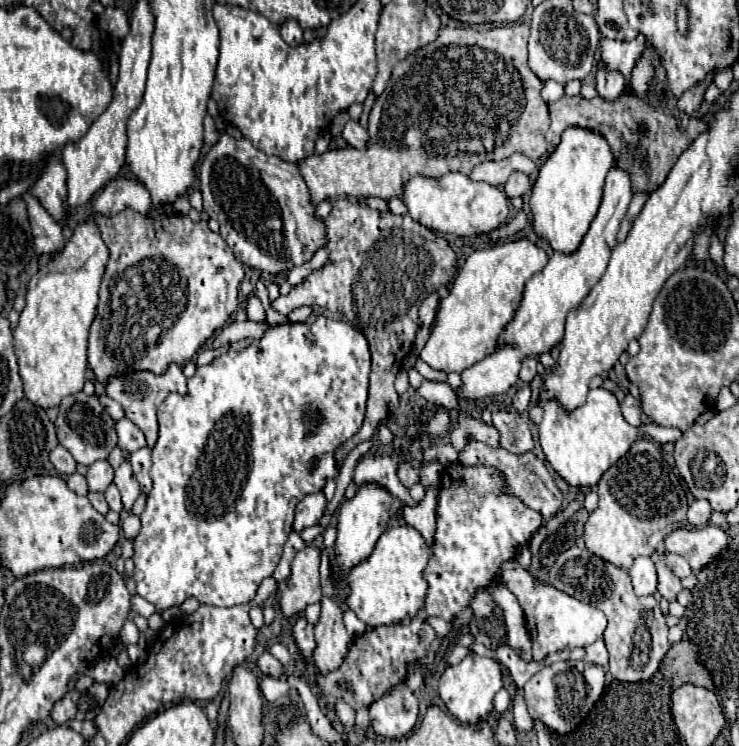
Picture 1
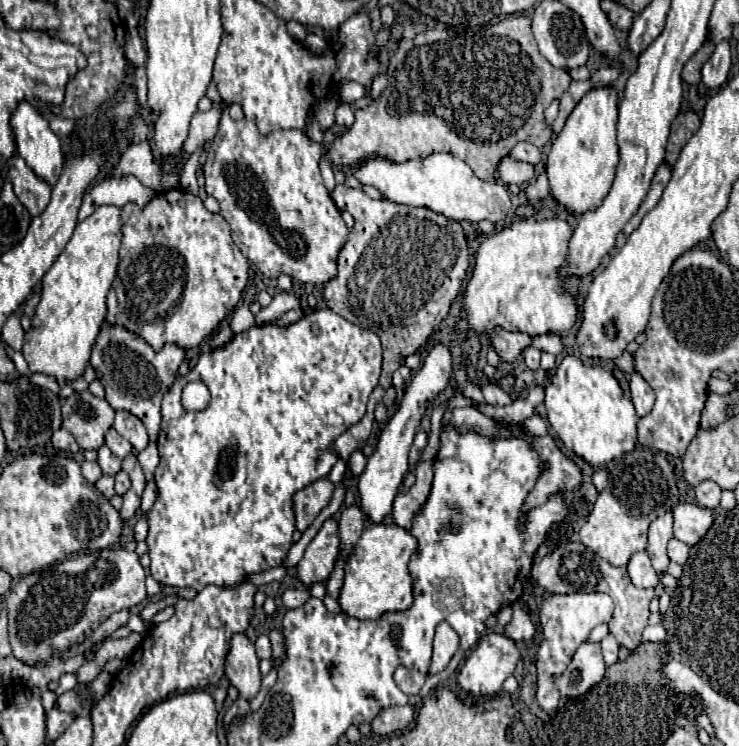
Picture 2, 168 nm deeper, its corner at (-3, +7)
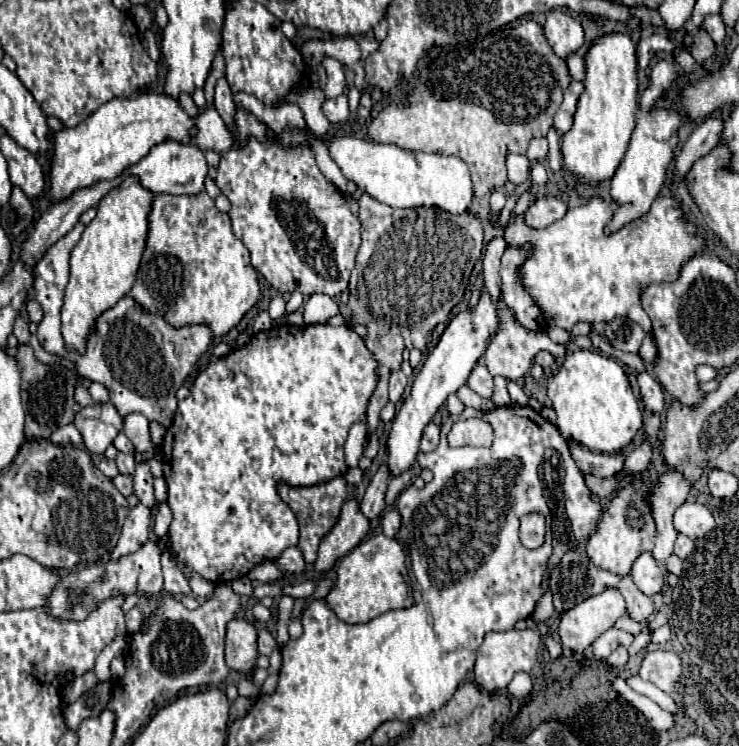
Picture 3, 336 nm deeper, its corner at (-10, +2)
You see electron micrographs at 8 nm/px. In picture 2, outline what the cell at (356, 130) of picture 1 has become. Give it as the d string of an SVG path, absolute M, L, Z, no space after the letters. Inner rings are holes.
M342 102L336 110L336 124L338 126L344 126L344 128L350 128L354 124L354 110L350 108L350 104Z

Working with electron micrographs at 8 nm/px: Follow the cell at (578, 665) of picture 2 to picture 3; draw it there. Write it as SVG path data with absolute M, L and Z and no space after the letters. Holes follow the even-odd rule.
M607 629L595 643L593 643L593 655L595 659L607 659L609 653L613 649L619 647L619 641L623 639L631 639L633 641L633 635L627 633L627 631L619 631L619 629Z

